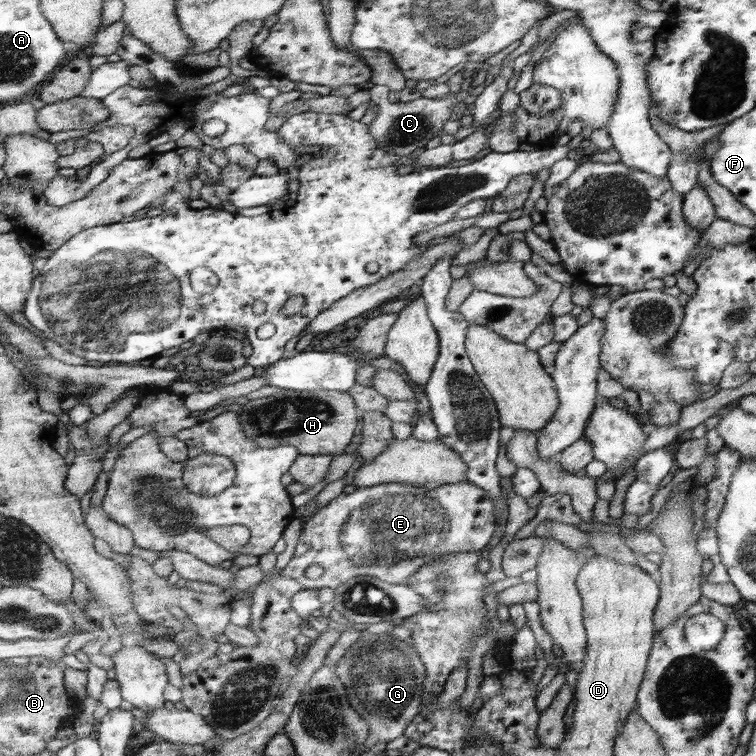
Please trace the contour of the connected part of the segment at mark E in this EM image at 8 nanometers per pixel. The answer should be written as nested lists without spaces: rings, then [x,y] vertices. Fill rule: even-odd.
[[[462,482],[442,485],[432,490],[410,484],[388,483],[357,488],[352,493],[341,493],[327,505],[320,507],[310,520],[302,525],[302,533],[294,555],[281,570],[284,577],[297,580],[303,589],[336,588],[352,576],[375,576],[390,584],[407,584],[410,576],[420,567],[451,552],[476,552],[483,550],[494,534],[495,502],[484,488],[474,483]],[[318,564],[324,572],[316,579],[306,577],[306,568]]]

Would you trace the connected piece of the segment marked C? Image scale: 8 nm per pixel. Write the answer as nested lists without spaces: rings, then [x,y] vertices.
[[[374,85],[369,87],[371,100],[376,102],[378,106],[378,115],[372,121],[372,125],[368,130],[370,136],[378,141],[378,148],[382,148],[384,152],[396,154],[396,156],[406,157],[413,152],[419,152],[420,148],[424,148],[426,143],[433,137],[440,136],[443,126],[448,122],[451,113],[451,106],[464,101],[471,91],[457,90],[456,93],[448,91],[440,98],[420,97],[418,99],[401,102],[388,95],[384,85]]]

